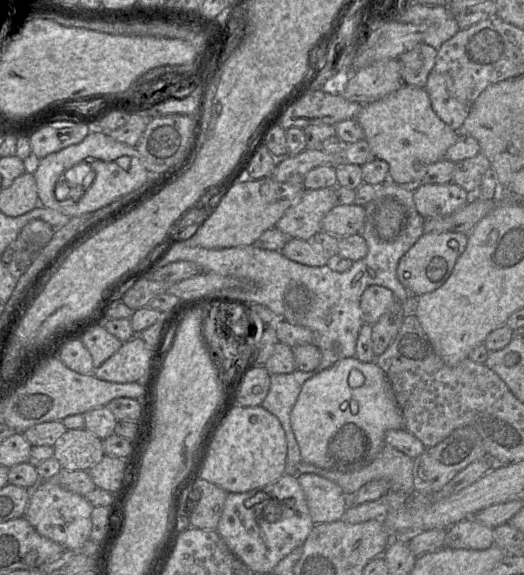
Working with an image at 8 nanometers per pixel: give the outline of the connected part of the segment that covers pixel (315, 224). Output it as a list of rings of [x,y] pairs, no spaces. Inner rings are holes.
[[[334,188],[304,190],[302,197],[287,209],[275,227],[290,238],[299,238],[307,241],[321,231],[321,220],[334,206]]]

